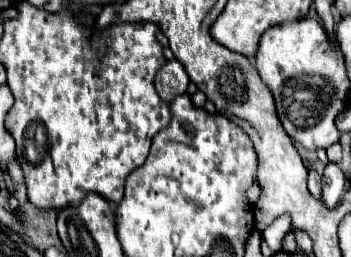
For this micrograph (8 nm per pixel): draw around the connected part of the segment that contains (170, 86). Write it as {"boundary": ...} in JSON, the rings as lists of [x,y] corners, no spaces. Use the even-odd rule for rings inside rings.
{"boundary":[[[167,60],[155,74],[155,90],[157,94],[165,100],[165,102],[171,102],[175,96],[183,94],[187,84],[189,84],[189,78],[185,74],[185,68],[183,64],[179,64],[177,60]]]}

